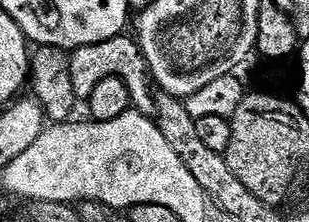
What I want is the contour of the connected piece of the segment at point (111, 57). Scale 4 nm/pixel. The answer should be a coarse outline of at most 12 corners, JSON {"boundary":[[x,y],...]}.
{"boundary":[[122,34],[75,48],[74,95],[87,101],[98,82],[126,81],[135,110],[155,114],[148,63]]}

